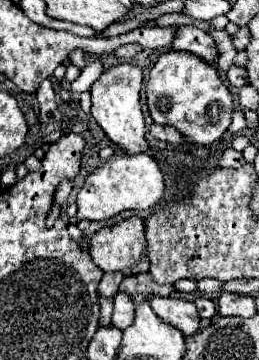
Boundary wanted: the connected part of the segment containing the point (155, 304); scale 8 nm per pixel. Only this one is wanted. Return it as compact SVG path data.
M154 297L150 301L150 307L164 323L176 327L186 337L194 335L200 329L200 315L192 301L178 297Z

